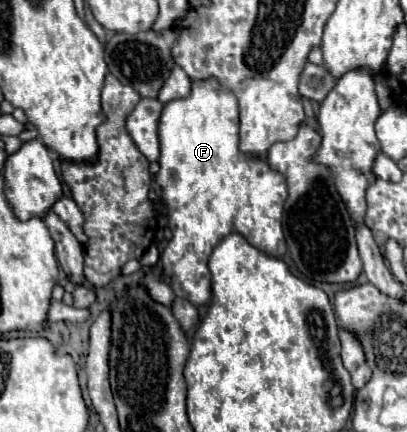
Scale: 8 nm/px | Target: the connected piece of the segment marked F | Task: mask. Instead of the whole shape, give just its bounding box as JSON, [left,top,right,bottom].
[156,80,288,306]

